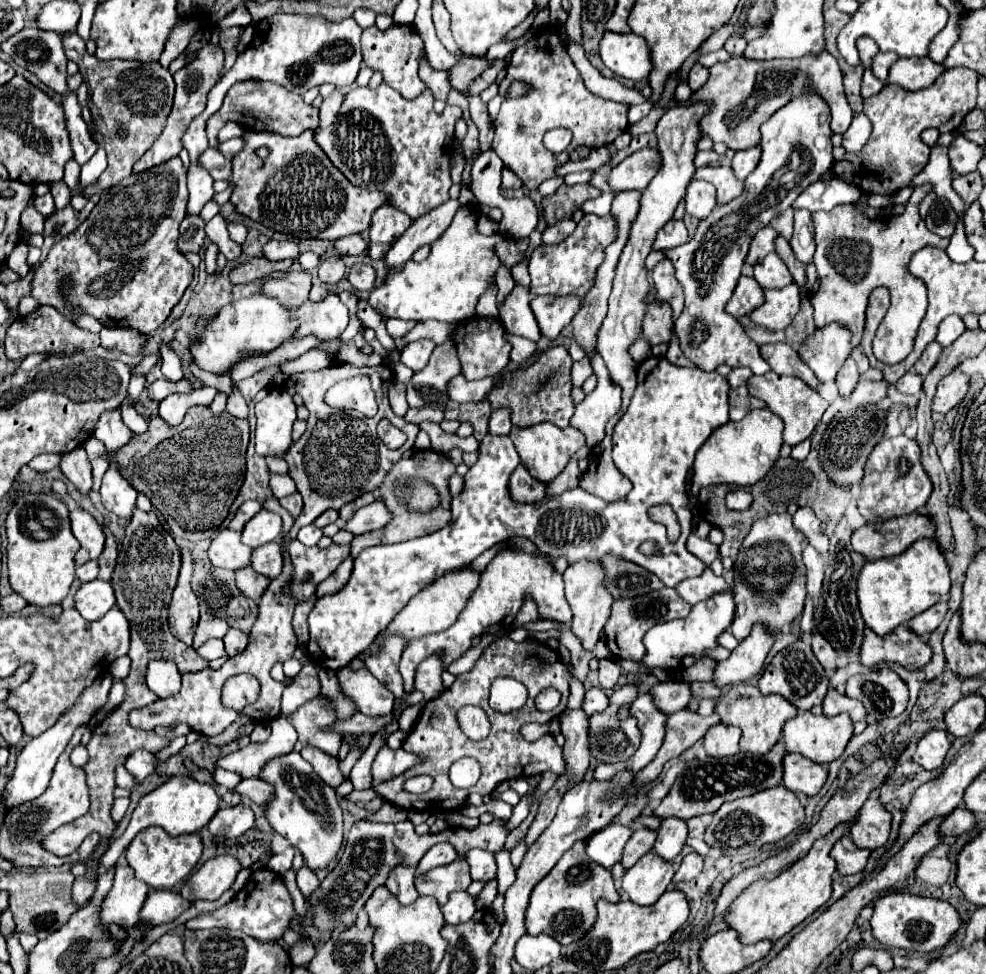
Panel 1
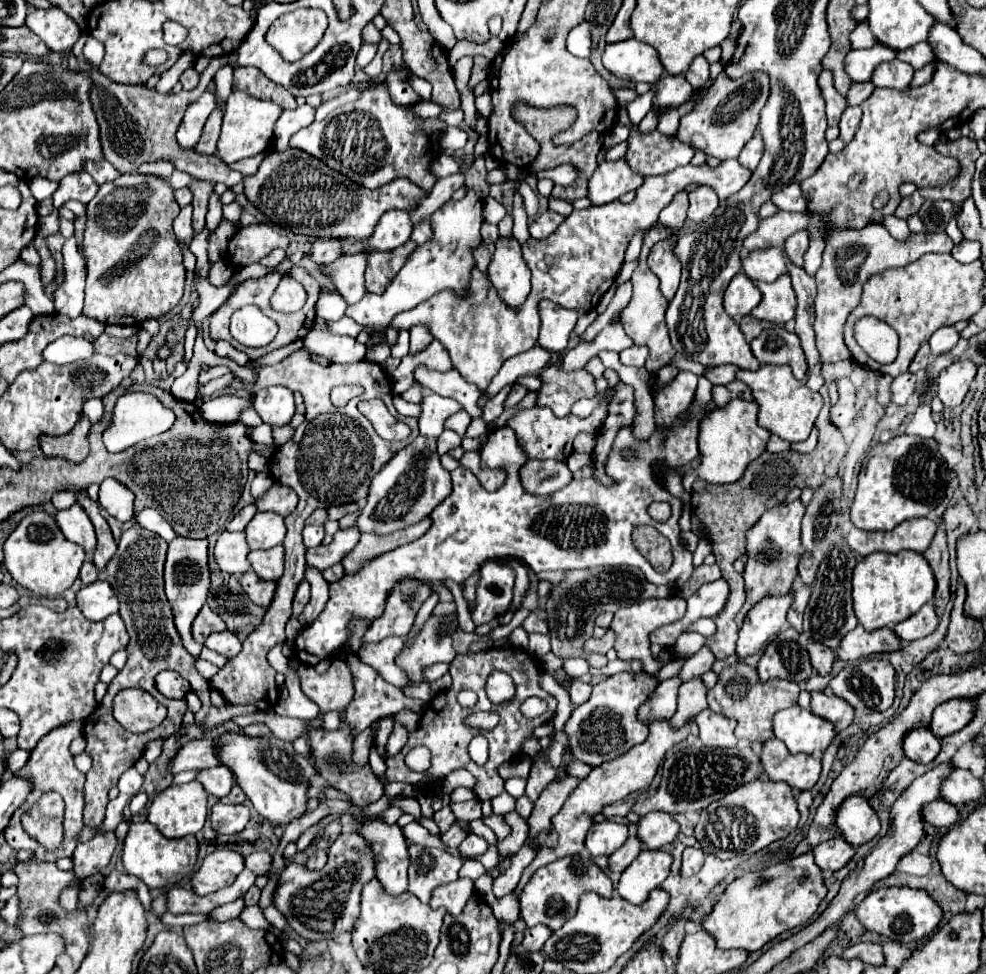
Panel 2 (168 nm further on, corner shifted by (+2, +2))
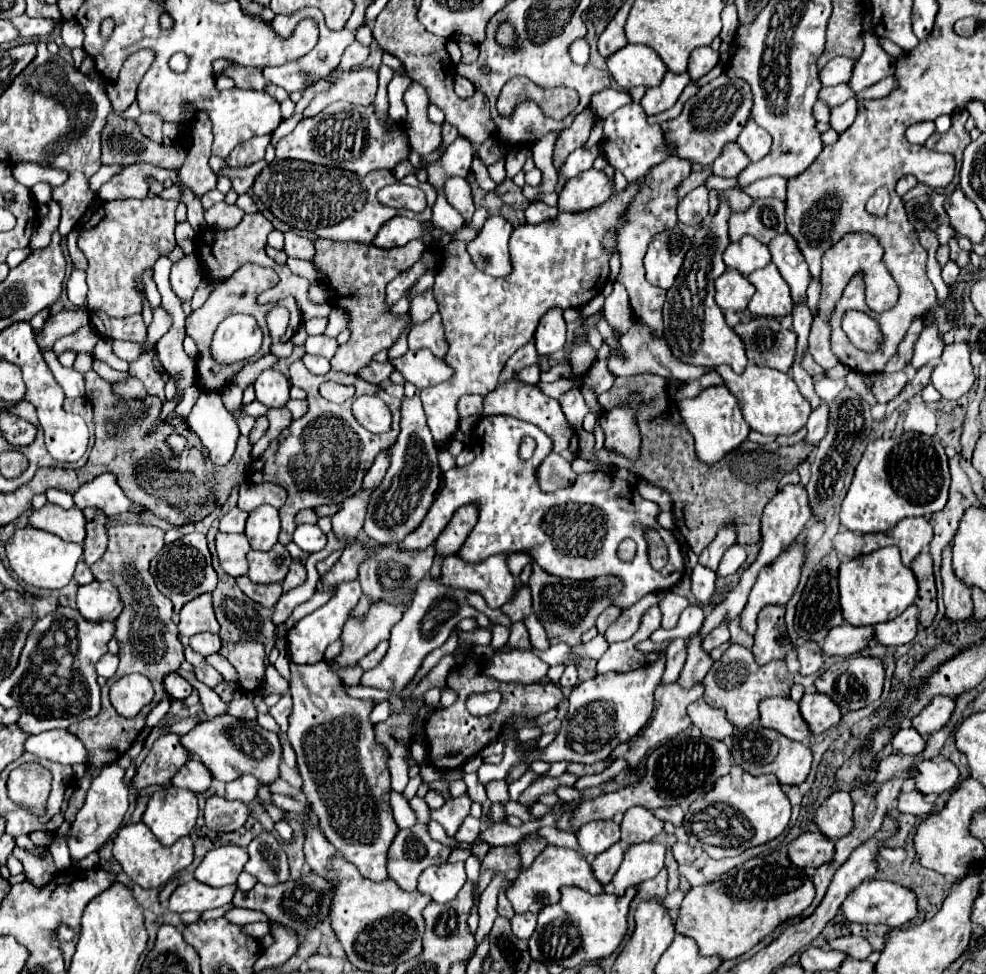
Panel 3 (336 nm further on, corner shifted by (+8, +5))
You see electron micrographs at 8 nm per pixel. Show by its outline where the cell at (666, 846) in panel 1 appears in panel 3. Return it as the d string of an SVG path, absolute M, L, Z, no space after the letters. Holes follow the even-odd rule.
M630 808L624 814L624 820L620 824L622 828L622 838L620 842L624 846L630 844L640 844L640 842L648 842L654 836L658 836L664 830L664 822L658 820L650 810L644 808Z

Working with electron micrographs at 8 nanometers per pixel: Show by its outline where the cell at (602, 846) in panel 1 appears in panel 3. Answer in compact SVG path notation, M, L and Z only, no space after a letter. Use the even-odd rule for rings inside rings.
M594 820L584 824L578 832L580 852L591 864L592 860L620 840L620 826L614 820Z

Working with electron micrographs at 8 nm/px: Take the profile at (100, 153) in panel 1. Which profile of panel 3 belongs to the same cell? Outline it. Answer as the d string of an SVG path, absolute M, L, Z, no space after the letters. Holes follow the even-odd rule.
M22 14L18 18L12 18L12 24L18 28L20 36L24 36L24 38L44 38L44 36L52 34L60 26L60 20L54 20L54 18L30 18L30 16Z

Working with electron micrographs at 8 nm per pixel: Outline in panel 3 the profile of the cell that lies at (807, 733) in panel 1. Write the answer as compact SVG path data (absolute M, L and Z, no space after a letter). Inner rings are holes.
M766 698L760 702L760 722L766 728L778 730L790 740L806 742L812 732L808 730L798 704L792 698Z

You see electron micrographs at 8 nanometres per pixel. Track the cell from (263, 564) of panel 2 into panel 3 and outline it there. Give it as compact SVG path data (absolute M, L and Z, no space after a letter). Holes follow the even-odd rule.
M276 544L268 552L258 552L250 550L248 552L248 578L258 584L272 584L272 582L282 582L284 576L288 574L288 568L292 564L292 558L286 550L286 546Z

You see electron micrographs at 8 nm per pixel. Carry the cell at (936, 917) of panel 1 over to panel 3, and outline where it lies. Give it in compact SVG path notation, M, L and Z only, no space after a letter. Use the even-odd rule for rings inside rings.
M866 880L862 882L842 904L842 914L846 920L856 924L884 924L888 928L900 928L908 924L918 914L918 898L916 894L896 882L884 882L884 880Z

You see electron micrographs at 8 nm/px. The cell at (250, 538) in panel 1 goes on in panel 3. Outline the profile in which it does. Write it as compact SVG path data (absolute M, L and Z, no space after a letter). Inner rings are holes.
M258 506L246 520L246 538L252 550L270 550L278 542L280 516L274 506Z

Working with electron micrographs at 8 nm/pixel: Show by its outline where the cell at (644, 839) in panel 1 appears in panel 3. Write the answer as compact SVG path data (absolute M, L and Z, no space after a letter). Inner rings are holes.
M618 842L618 844L610 846L606 852L598 854L598 856L592 860L594 876L596 876L602 884L608 884L608 882L614 878L616 870L620 868L622 858L624 858L624 848L622 848L622 844Z

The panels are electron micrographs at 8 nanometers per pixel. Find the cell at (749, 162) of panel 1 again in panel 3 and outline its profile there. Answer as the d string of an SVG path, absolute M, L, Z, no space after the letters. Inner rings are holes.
M750 118L748 124L744 126L744 130L740 132L736 144L744 150L744 154L750 158L750 162L756 162L770 152L772 136Z

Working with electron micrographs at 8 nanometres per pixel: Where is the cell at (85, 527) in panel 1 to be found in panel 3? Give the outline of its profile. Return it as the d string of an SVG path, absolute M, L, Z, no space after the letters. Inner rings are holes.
M46 504L44 508L32 512L28 526L32 528L40 528L46 532L52 532L56 536L60 536L62 540L68 542L76 542L82 544L86 538L86 530L84 530L84 514L80 508L70 508L64 510L58 504Z

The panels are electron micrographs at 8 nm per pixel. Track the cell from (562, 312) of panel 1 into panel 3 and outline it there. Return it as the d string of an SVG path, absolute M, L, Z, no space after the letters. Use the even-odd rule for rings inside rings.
M552 308L544 318L540 318L540 324L534 334L536 350L540 356L552 354L556 350L562 350L566 344L566 322L564 322L564 310Z

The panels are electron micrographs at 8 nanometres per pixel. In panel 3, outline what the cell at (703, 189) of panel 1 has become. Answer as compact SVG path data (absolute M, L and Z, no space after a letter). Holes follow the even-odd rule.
M698 186L678 202L678 222L696 226L708 216L708 188Z

